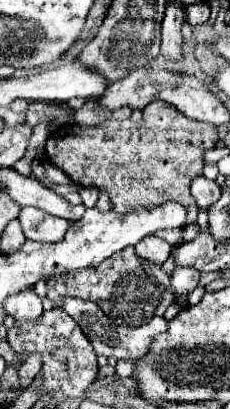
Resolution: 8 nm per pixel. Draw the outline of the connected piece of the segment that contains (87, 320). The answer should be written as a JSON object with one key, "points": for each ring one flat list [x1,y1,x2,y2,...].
{"points":[[66,298,64,306,62,306,82,328,82,332,86,334,86,338,92,342,96,354,104,354,104,356,114,356,116,360,130,360,130,362,138,362,140,358,144,358,144,354,150,350,150,344,154,342,156,334,162,334,168,330,166,318,156,316,152,322,142,324,142,326,118,326,114,324,110,318,104,316,104,312,94,304,94,302,84,302,82,298]]}

